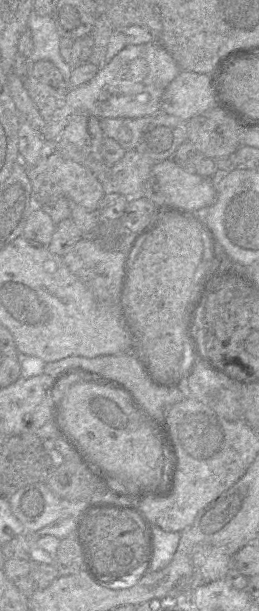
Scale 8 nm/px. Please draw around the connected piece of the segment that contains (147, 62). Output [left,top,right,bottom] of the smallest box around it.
[42,43,180,150]

